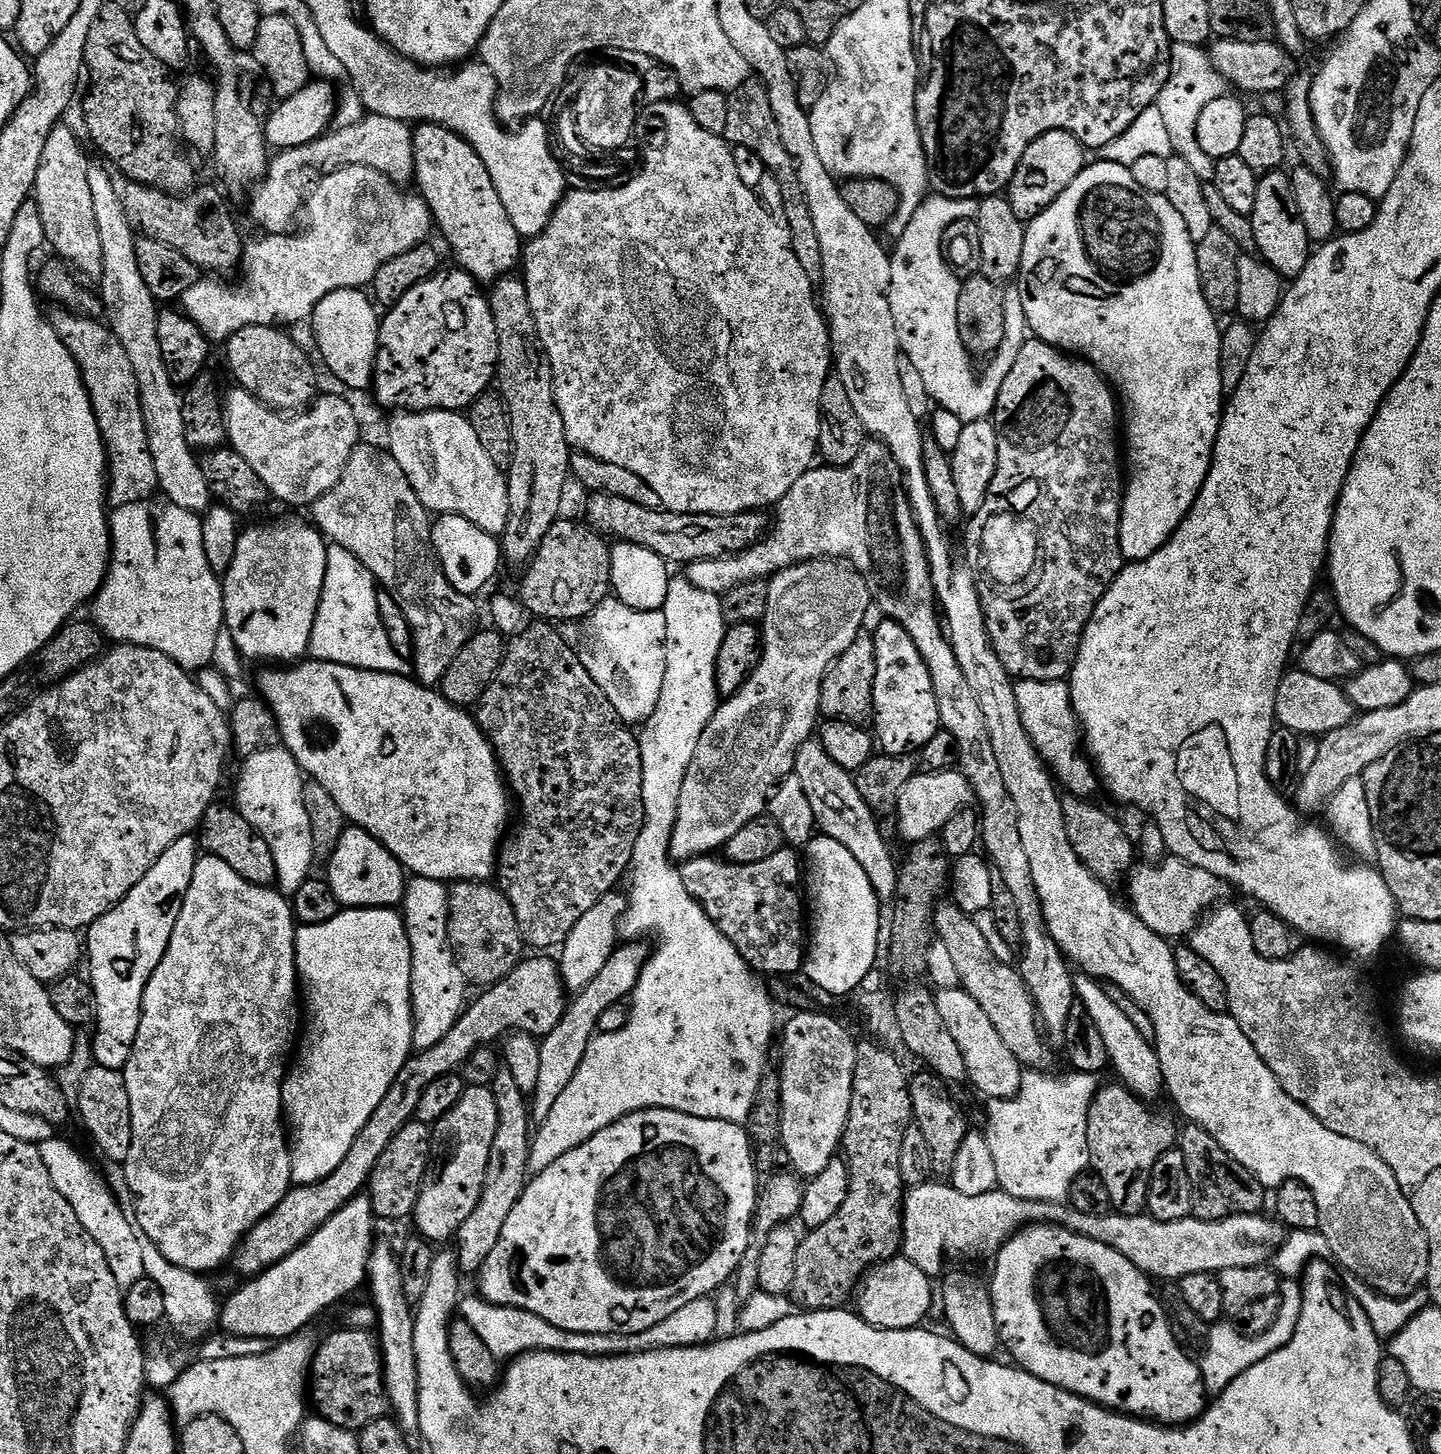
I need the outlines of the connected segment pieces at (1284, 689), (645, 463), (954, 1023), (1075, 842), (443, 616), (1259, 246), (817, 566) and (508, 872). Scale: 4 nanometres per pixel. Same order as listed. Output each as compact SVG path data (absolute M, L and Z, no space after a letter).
M1299 670L1285 671L1276 691L1277 725L1294 730L1301 738L1323 738L1349 724L1357 712L1358 709L1348 701L1347 691L1339 683L1314 678L1314 674L1306 674Z
M662 100L652 102L647 105L646 112L656 120L664 123L664 145L657 152L652 152L648 156L648 161L644 164L644 169L637 176L633 175L627 184L621 184L618 188L603 188L597 192L589 190L569 191L560 205L553 212L546 230L542 234L531 237L522 248L522 279L526 290L530 294L530 310L536 319L536 329L538 338L548 355L548 361L552 367L552 381L554 382L554 394L556 395L556 405L562 414L562 422L566 426L566 438L569 445L577 452L585 452L602 462L611 462L614 466L622 466L630 470L630 474L638 474L654 494L658 494L660 504L669 512L681 512L682 514L714 514L715 516L729 516L739 512L758 512L771 509L779 504L786 494L790 494L790 486L802 478L809 468L813 467L817 459L820 447L820 399L822 390L826 386L828 377L834 368L834 357L832 354L832 336L828 332L828 321L824 318L821 305L818 303L818 292L814 289L814 282L802 270L802 262L798 262L798 254L794 254L794 246L790 238L790 222L786 218L786 210L782 202L780 187L775 182L768 182L768 185L756 193L750 185L744 184L740 177L740 168L736 165L737 153L733 145L729 144L723 136L710 134L710 130L702 130L698 122L694 122L694 114L690 114L687 103Z
M941 988L935 993L938 1011L950 1030L951 1037L958 1042L963 1061L966 1062L968 1080L989 1101L996 1099L1010 1099L1019 1092L1025 1069L1010 1054L1006 1042L1002 1042L998 1030L994 1030L994 1022L986 1018L986 1010L970 998L970 994L963 988Z
M1071 794L1062 799L1062 814L1066 822L1066 834L1070 846L1074 846L1074 854L1078 854L1080 861L1105 884L1115 885L1120 875L1131 873L1134 861L1137 859L1138 848L1130 837L1124 833L1124 828L1108 812L1103 812L1098 805L1087 799Z
M361 442L346 466L342 478L322 498L311 505L311 519L315 527L324 533L332 544L342 546L370 570L377 585L390 593L394 602L402 606L402 614L406 614L406 622L410 622L410 630L414 638L414 651L410 661L416 667L415 679L425 688L436 688L441 683L447 668L462 650L474 632L472 623L476 620L476 600L471 596L454 590L454 586L446 578L436 551L432 548L432 525L430 513L422 506L418 494L414 494L414 486L410 486L410 478L402 474L402 466L394 462L392 453L383 447L375 448L368 442Z
M1287 171L1268 172L1260 177L1258 202L1254 202L1250 219L1254 226L1256 252L1260 259L1265 260L1282 278L1300 276L1302 270L1306 270L1310 241L1306 226L1298 214L1298 202L1294 202L1294 186Z
M831 558L807 560L804 564L796 564L792 568L783 568L781 572L777 572L775 576L771 577L768 584L768 605L762 621L764 653L758 662L758 670L754 670L754 674L742 686L742 690L738 690L738 694L727 697L719 705L713 718L710 719L709 725L706 726L701 741L698 742L697 750L694 751L693 761L690 762L689 769L686 770L685 781L682 782L681 800L678 802L677 824L672 827L670 856L673 861L683 862L693 860L695 856L706 856L715 853L717 850L723 849L724 845L730 842L730 838L734 838L734 834L738 834L738 830L742 830L742 826L746 826L746 822L754 822L754 818L765 815L768 801L774 789L779 785L780 781L793 775L795 756L798 754L799 748L808 740L813 739L814 733L817 731L818 721L821 719L820 691L822 690L824 675L832 669L832 665L835 664L839 656L846 654L846 650L850 650L854 638L858 638L862 634L866 610L873 603L872 589L868 581L865 580L857 568L852 567L851 564L843 560L833 560Z
M532 622L529 623L528 628L522 630L522 634L513 636L507 641L500 672L482 694L474 712L476 722L484 732L484 737L491 742L496 752L496 758L500 762L500 771L515 803L517 800L521 804L520 825L516 828L516 837L513 840L505 839L498 853L498 887L510 902L510 906L514 906L514 914L518 918L518 926L524 936L525 945L532 950L552 950L548 948L554 947L555 949L563 945L570 930L578 926L579 920L589 910L594 910L594 906L598 906L598 902L607 892L617 887L616 883L623 878L624 871L626 871L626 876L629 869L633 867L636 843L640 837L644 820L642 752L639 750L637 733L624 723L618 710L614 710L608 695L600 689L598 682L588 672L588 665L582 659L581 653L579 656L560 637L560 632L556 628L559 627L548 622Z

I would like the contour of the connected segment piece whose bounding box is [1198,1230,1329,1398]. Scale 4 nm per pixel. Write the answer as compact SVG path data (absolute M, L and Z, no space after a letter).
M1318 1230L1317 1231L1289 1231L1283 1239L1279 1251L1276 1252L1272 1259L1273 1269L1284 1279L1280 1282L1280 1309L1278 1318L1267 1325L1265 1332L1260 1332L1257 1336L1243 1336L1239 1332L1237 1325L1232 1322L1217 1322L1208 1329L1208 1343L1202 1349L1202 1355L1199 1357L1200 1373L1204 1379L1204 1388L1209 1397L1215 1398L1238 1378L1238 1374L1246 1374L1250 1366L1258 1366L1262 1358L1270 1358L1290 1338L1294 1338L1294 1330L1298 1326L1298 1318L1302 1318L1302 1302L1304 1301L1304 1289L1301 1281L1287 1280L1296 1276L1303 1275L1304 1269L1307 1268L1315 1259L1321 1259L1329 1255L1329 1243Z

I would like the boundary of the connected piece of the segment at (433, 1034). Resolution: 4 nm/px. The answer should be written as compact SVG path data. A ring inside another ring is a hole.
M412 876L404 885L402 915L412 955L412 1047L416 1052L430 1050L430 1046L442 1042L462 1011L462 977L448 937L448 889L443 880L421 876Z

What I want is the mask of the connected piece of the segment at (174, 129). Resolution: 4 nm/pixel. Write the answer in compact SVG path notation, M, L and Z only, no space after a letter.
M116 2L102 6L98 18L94 18L90 39L86 42L84 66L87 79L88 76L92 79L88 97L84 100L84 120L88 123L88 132L92 135L93 142L109 160L107 163L116 172L118 170L124 175L121 177L134 184L144 184L147 188L157 188L158 191L169 194L187 194L193 191L197 183L196 168L184 153L180 116L176 113L177 85L172 85L172 80L168 77L171 76L169 69L165 68L162 62L158 62L158 58L154 58L154 54L150 54L146 46L142 46L131 11L128 13Z

